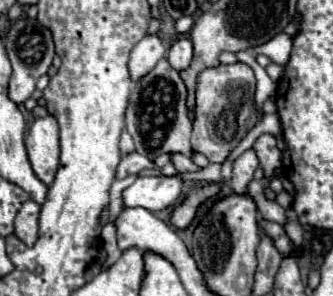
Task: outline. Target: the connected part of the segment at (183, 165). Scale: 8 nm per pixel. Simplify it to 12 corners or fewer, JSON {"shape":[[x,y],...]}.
{"shape":[[172,154],[178,172],[200,170],[190,158]]}

